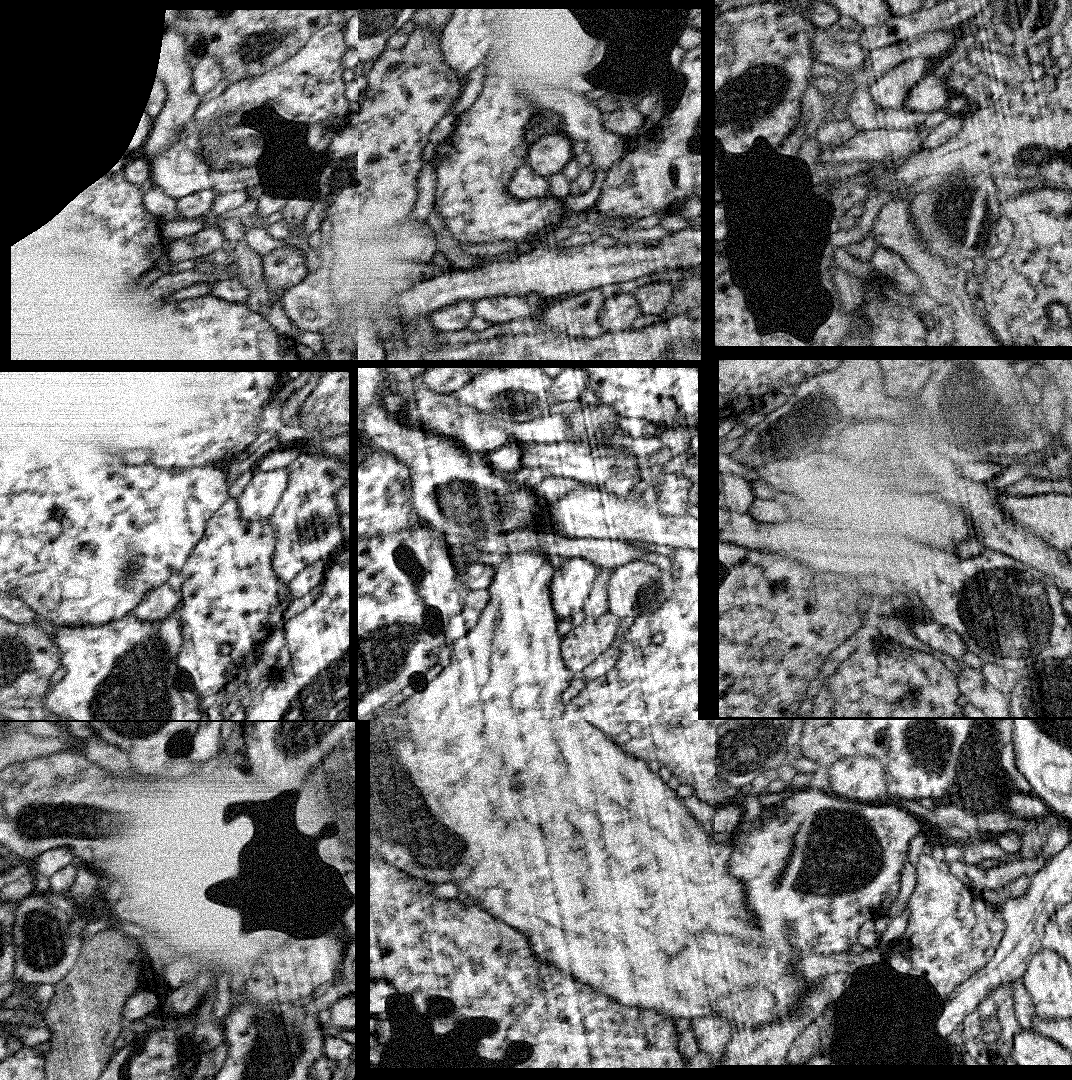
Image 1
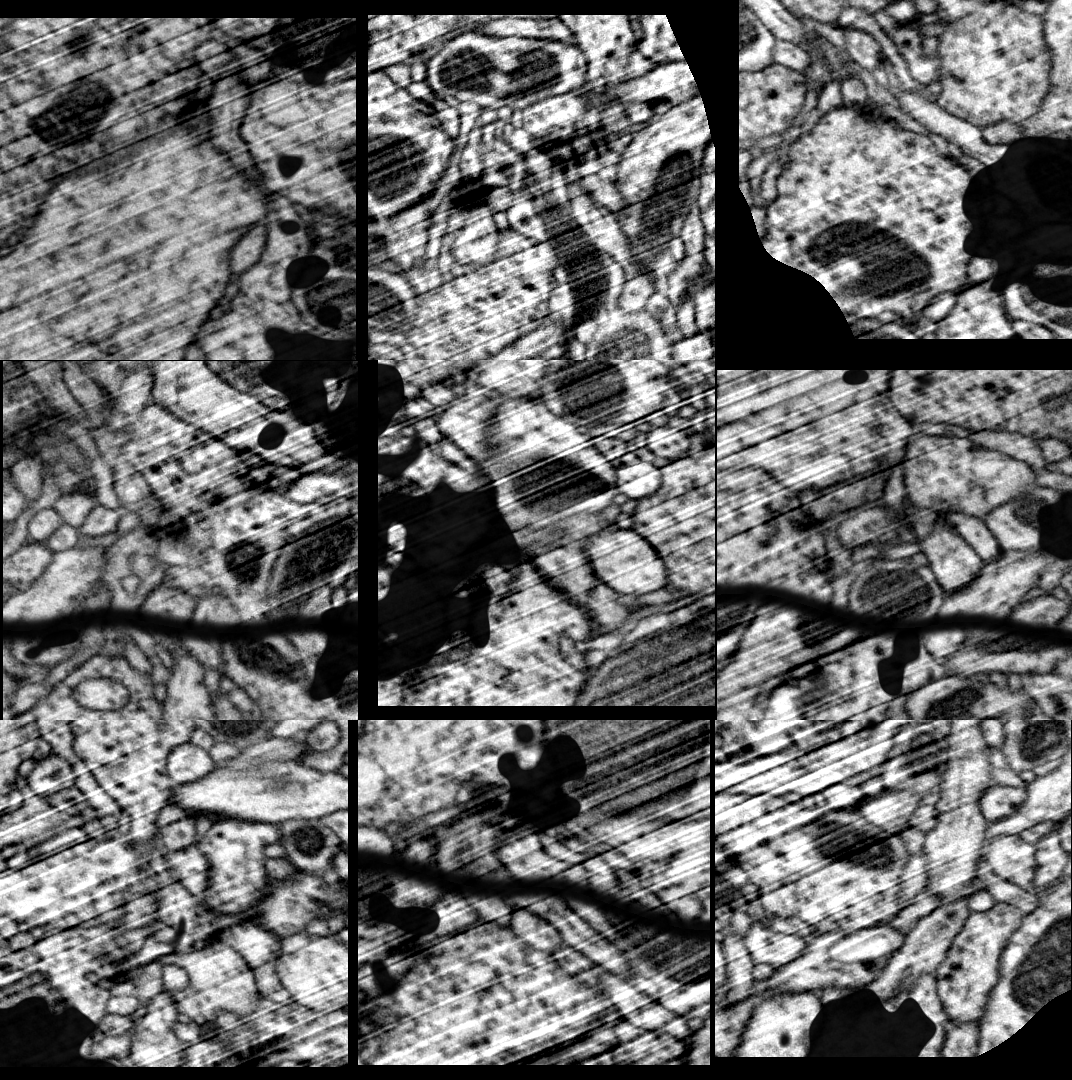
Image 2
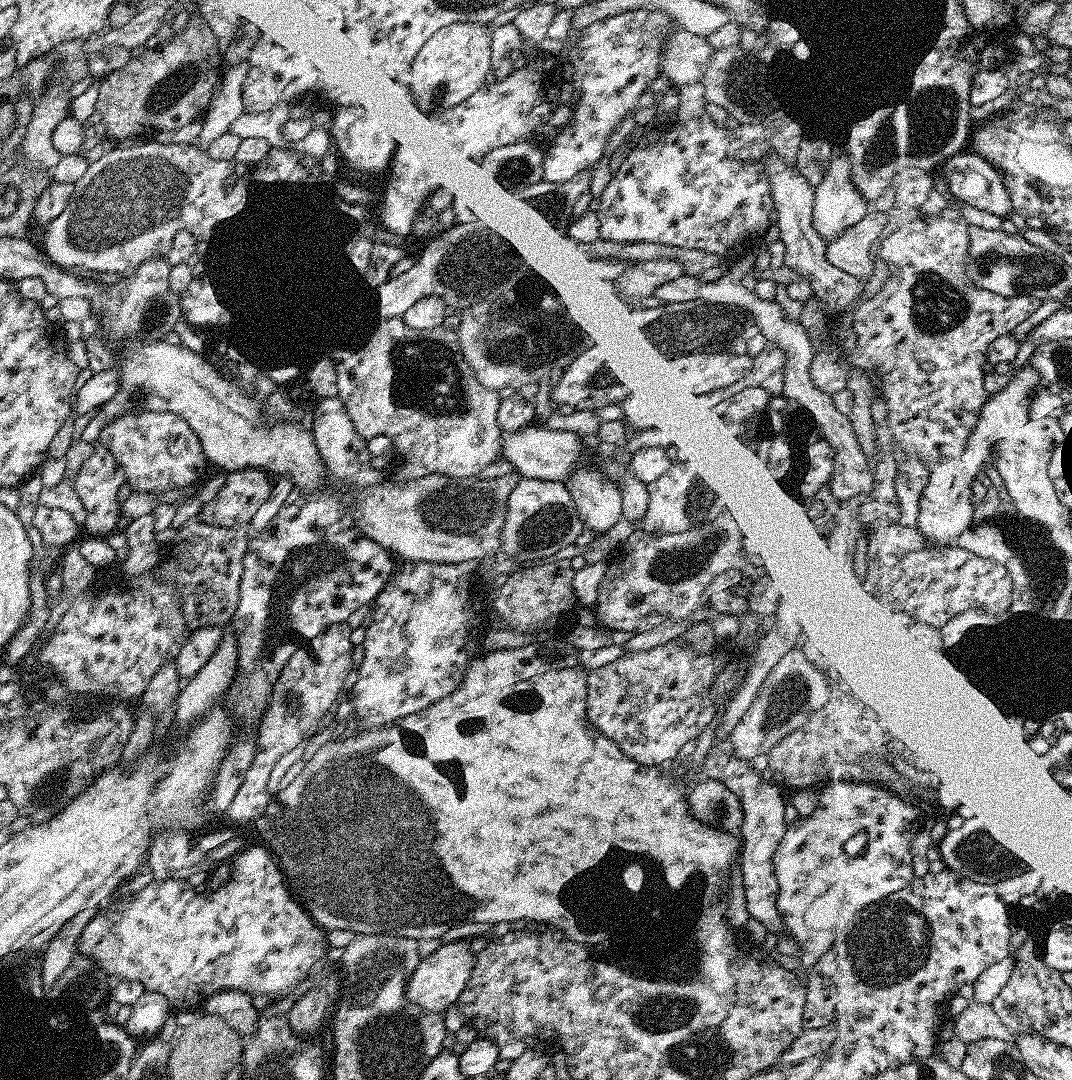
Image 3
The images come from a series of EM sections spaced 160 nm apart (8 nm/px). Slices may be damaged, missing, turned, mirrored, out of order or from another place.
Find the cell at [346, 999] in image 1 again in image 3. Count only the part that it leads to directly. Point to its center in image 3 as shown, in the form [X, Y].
[480, 1056]

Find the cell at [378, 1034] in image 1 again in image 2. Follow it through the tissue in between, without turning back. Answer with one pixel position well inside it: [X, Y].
[662, 441]

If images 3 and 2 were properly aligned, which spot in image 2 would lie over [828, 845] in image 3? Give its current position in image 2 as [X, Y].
[321, 159]

